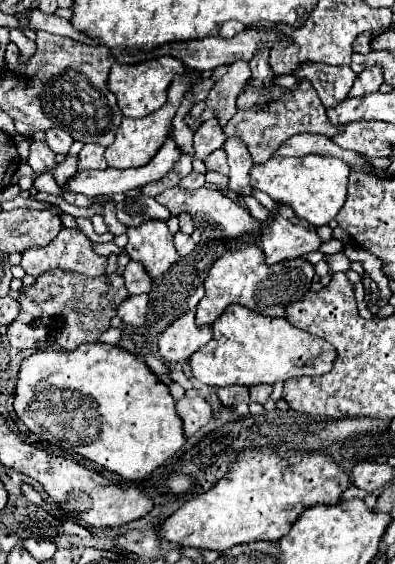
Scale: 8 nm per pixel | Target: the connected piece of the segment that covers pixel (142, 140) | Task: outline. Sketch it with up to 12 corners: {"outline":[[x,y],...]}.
{"outline":[[178,75],[168,101],[142,117],[124,117],[106,161],[114,169],[146,165],[166,141],[190,85]]}

